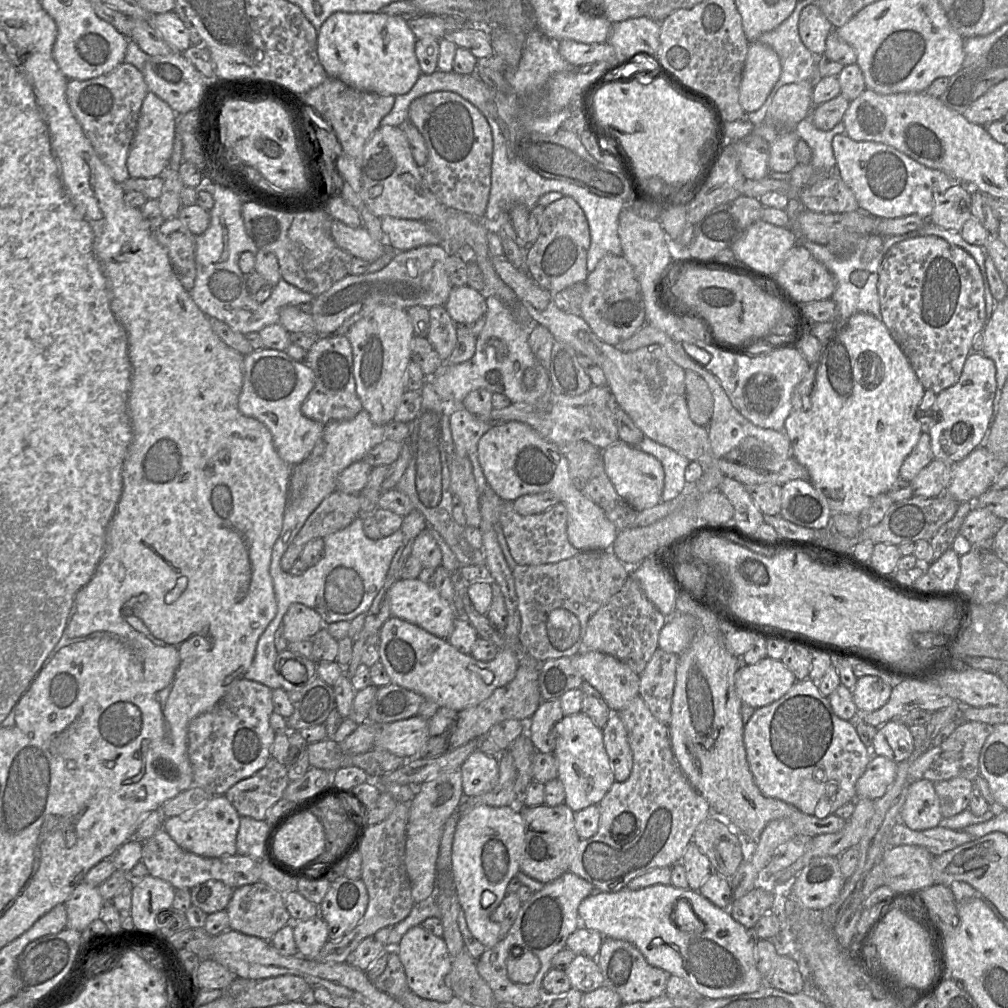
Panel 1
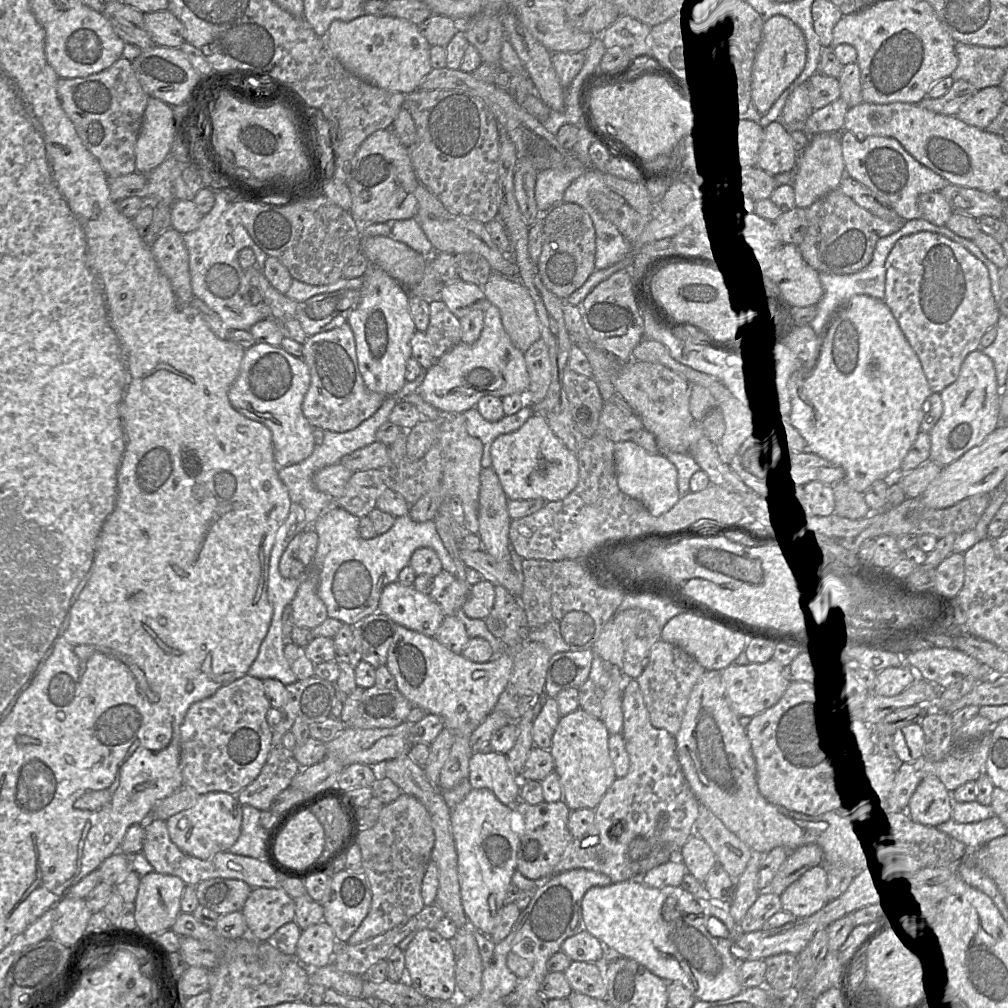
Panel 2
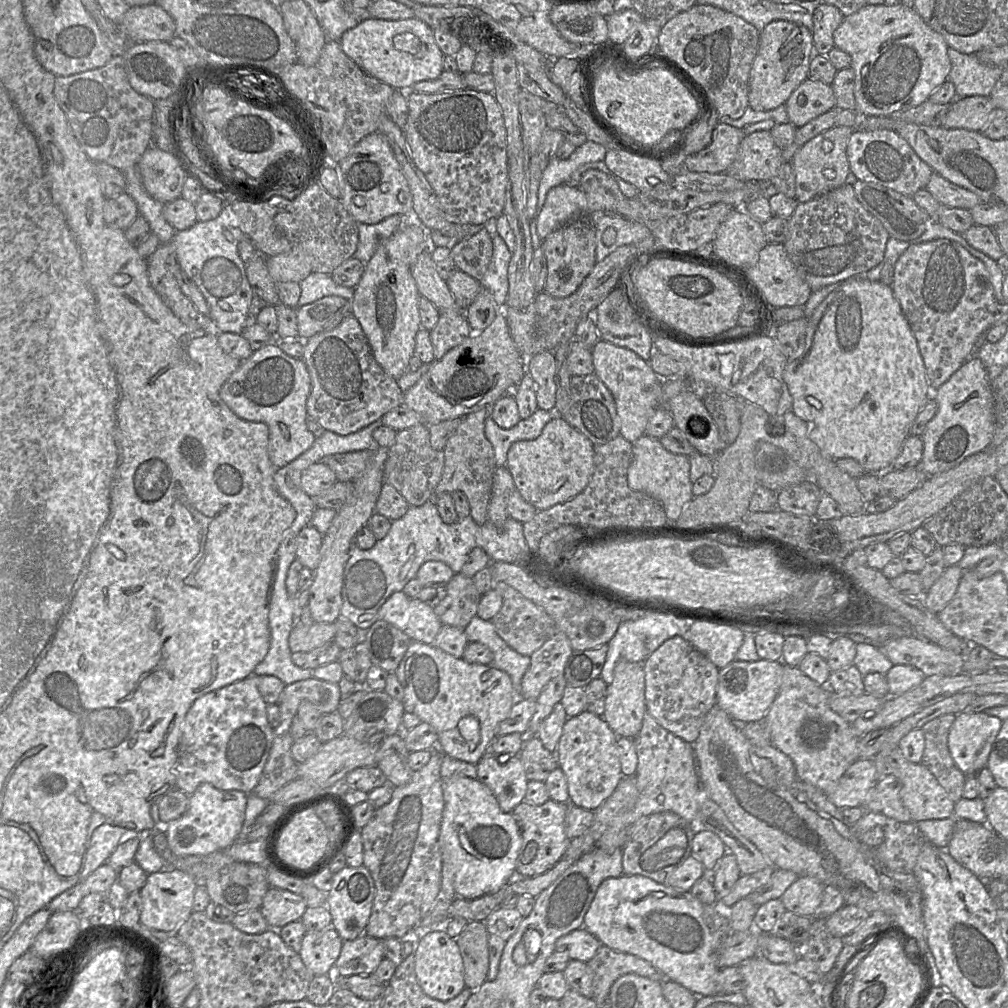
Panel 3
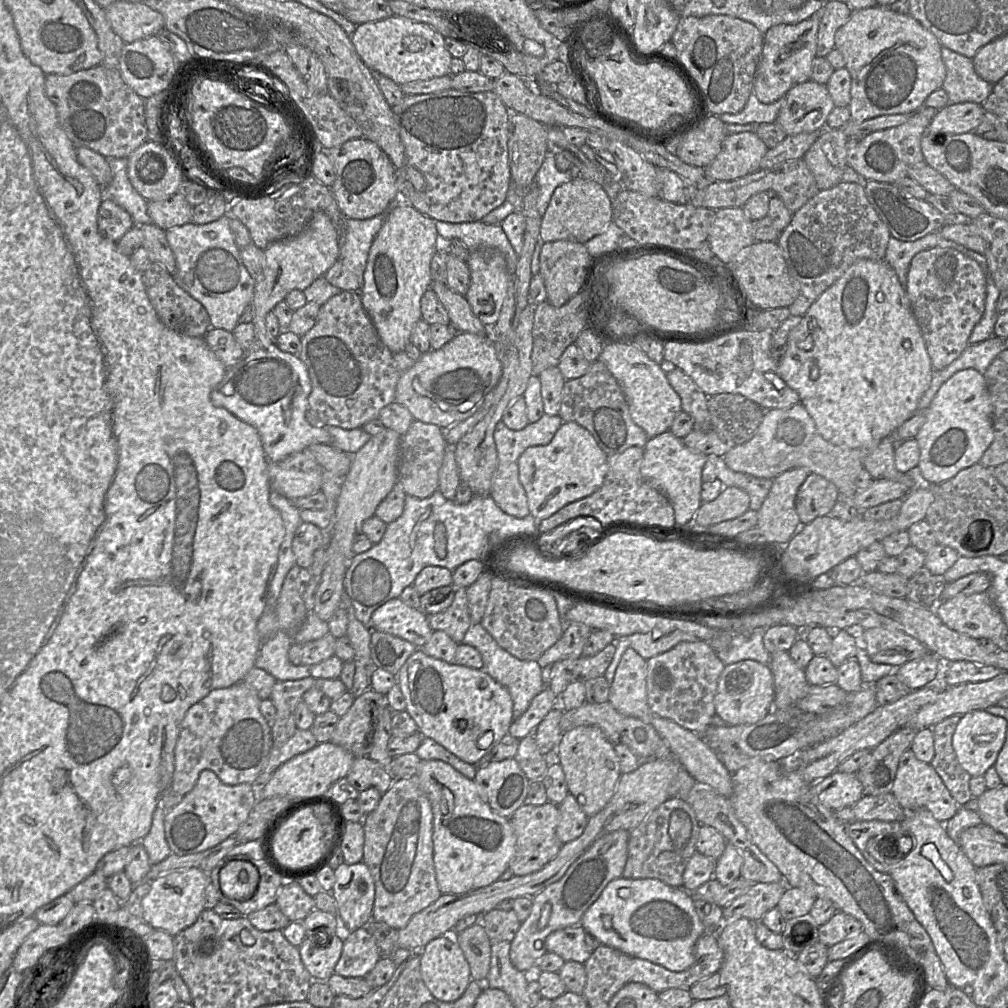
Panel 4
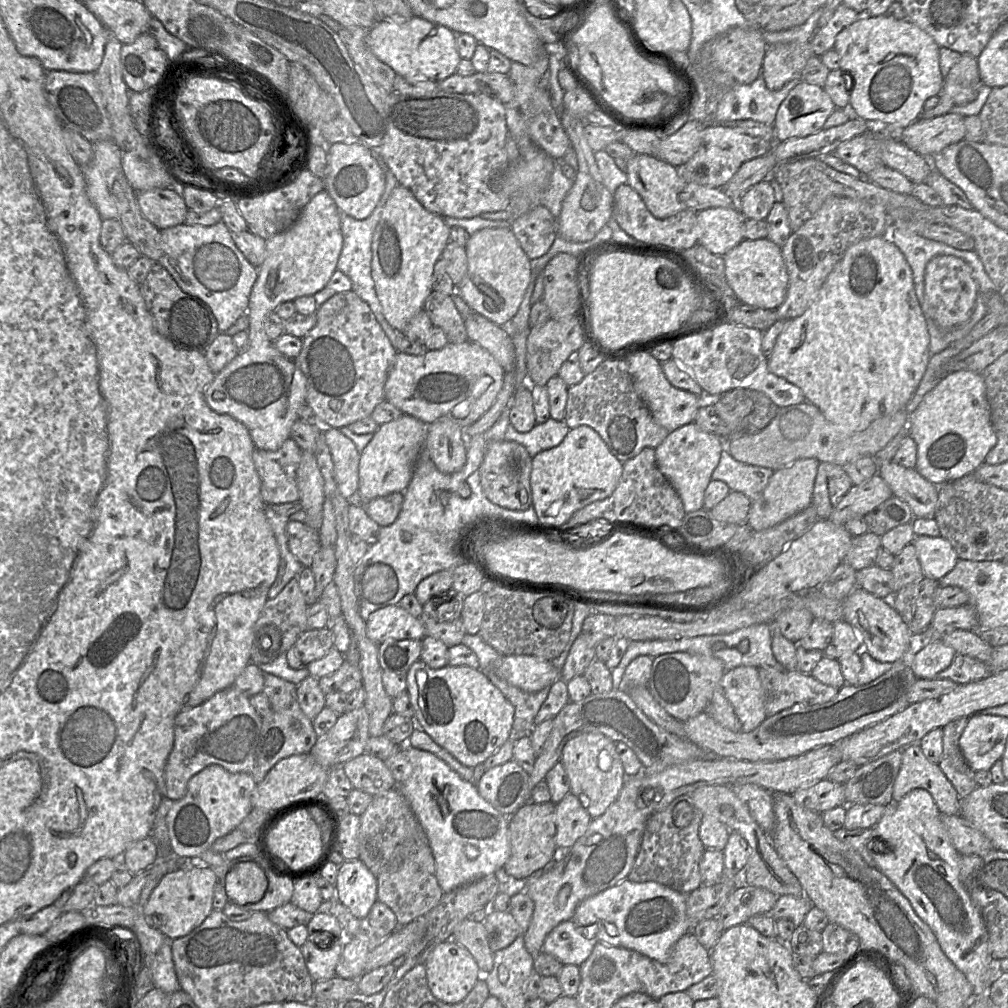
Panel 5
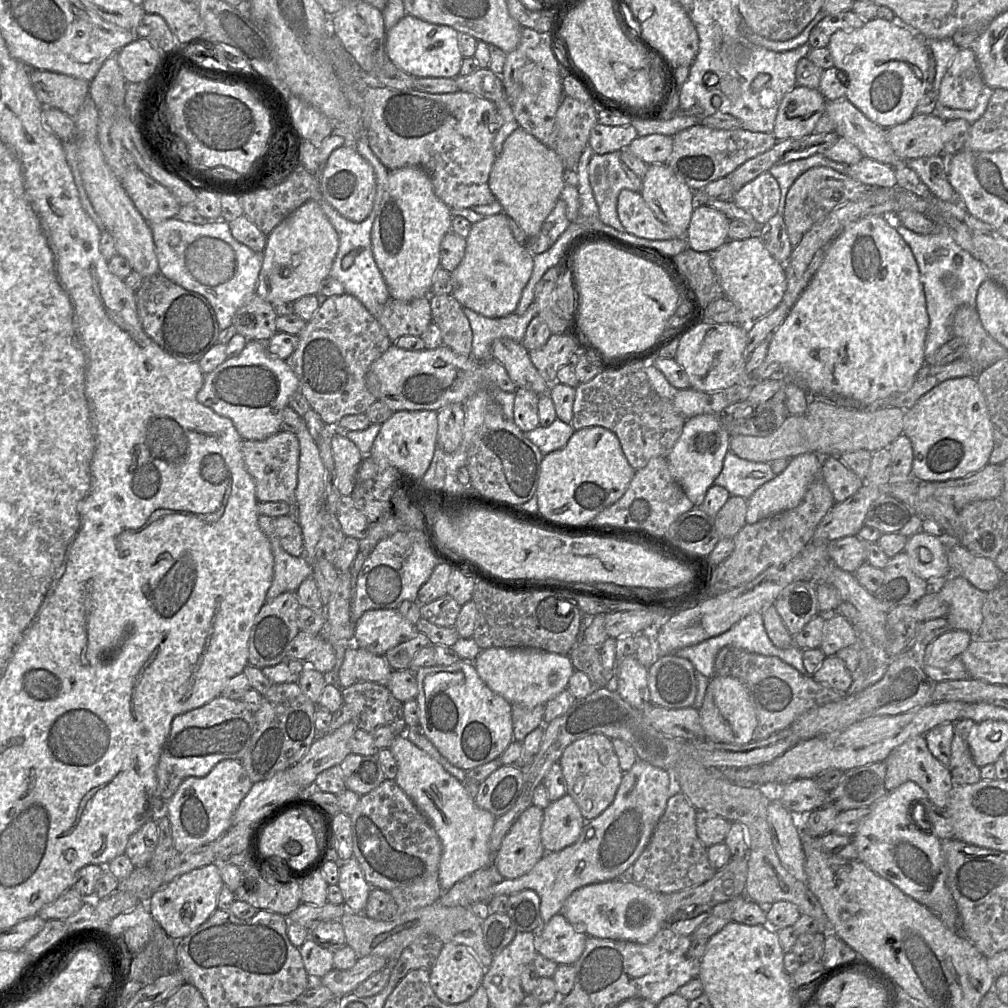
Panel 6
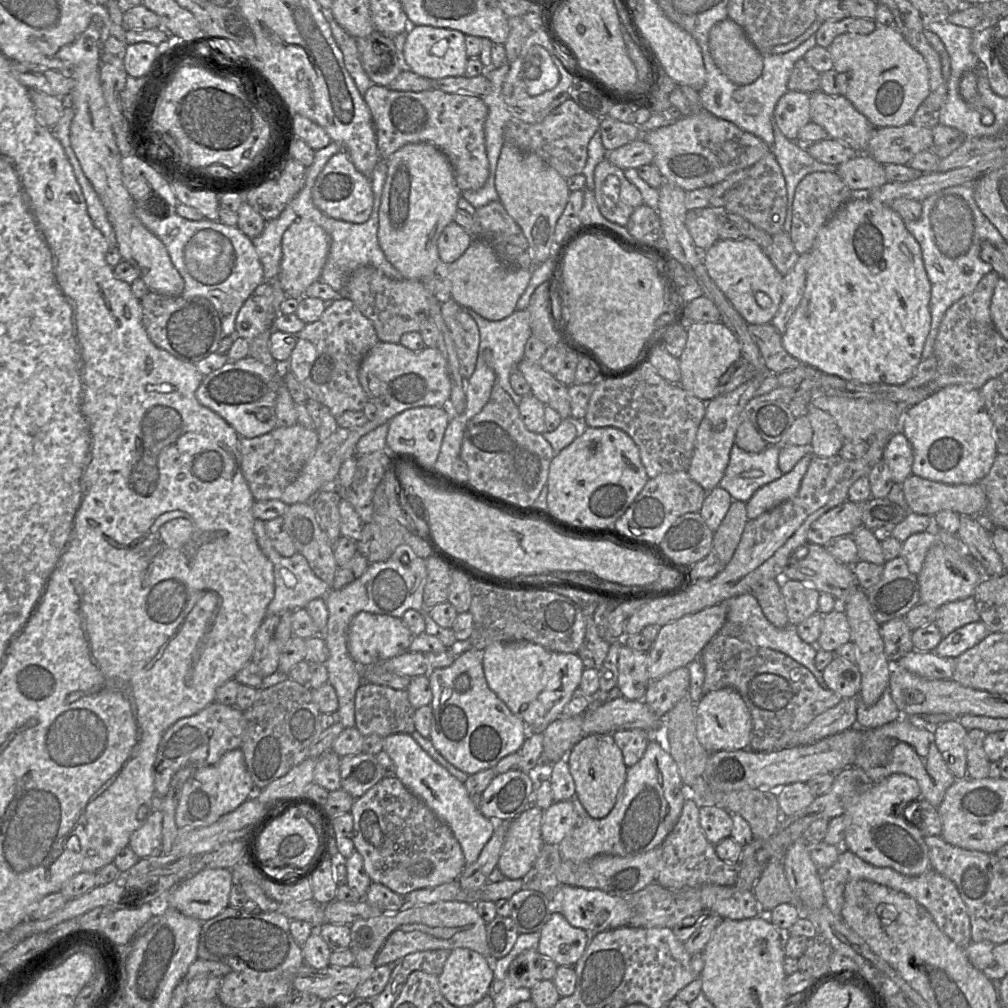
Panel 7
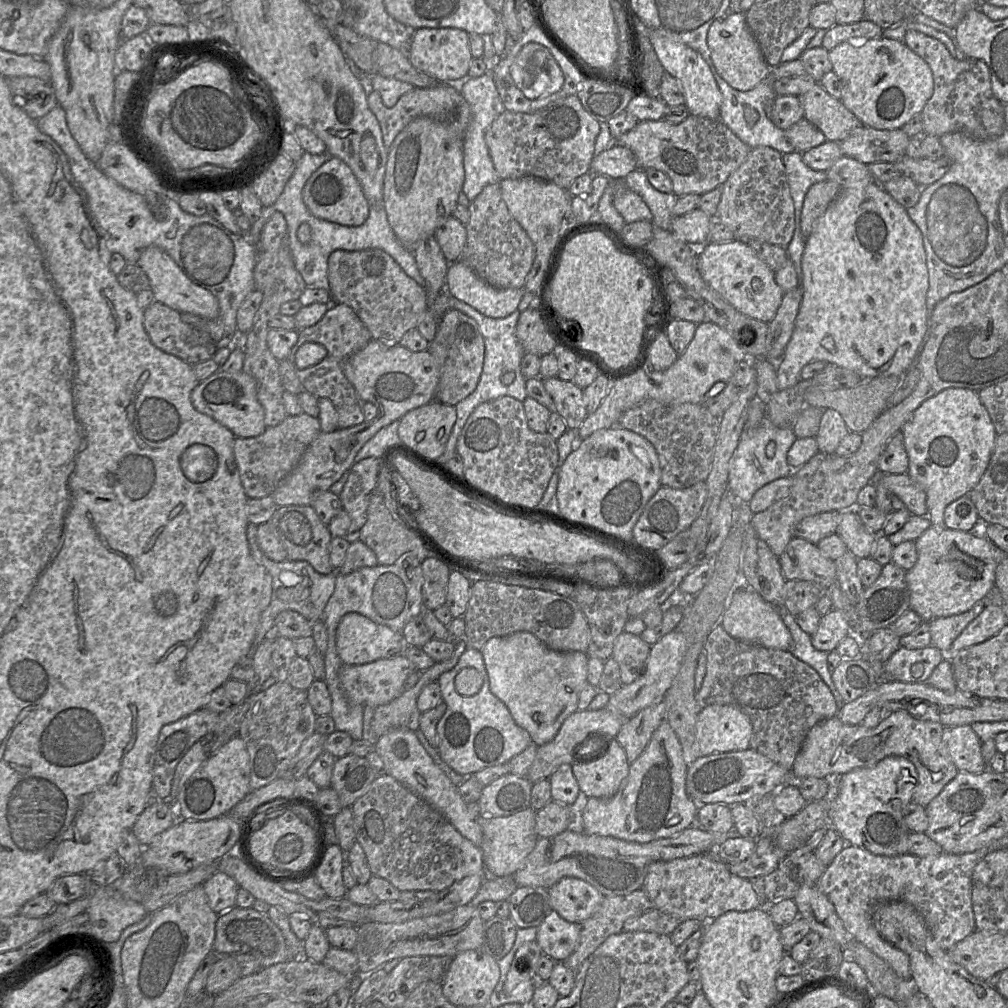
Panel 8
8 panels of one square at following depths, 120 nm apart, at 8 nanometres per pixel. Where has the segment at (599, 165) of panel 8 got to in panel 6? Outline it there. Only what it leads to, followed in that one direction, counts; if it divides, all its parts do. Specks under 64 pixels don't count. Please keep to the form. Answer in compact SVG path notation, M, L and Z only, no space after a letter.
M650 134L638 136L627 147L647 164L665 164L672 152L673 136Z

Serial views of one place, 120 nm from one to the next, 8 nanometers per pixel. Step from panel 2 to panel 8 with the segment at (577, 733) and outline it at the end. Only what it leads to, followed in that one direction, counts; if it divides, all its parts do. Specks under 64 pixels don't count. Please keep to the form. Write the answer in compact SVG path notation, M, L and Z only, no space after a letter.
M596 738L608 740L603 747L597 747L601 742L591 740L592 750L598 751L590 760L574 761L573 774L580 791L588 798L609 798L619 789L621 783L629 774L630 762L623 747L615 738Z

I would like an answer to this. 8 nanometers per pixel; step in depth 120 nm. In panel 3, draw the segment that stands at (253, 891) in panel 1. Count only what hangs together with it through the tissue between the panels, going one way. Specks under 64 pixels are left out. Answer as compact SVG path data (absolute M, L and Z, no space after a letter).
M270 887L259 910L270 929L281 929L291 922L300 921L307 907L301 894Z

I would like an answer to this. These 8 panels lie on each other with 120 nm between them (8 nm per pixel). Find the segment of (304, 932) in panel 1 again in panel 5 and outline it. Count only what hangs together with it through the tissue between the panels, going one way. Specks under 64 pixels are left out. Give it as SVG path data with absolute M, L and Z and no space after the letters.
M312 940L300 947L305 965L314 982L328 980L334 976L336 966L343 951L343 942L336 942L331 949L317 948Z

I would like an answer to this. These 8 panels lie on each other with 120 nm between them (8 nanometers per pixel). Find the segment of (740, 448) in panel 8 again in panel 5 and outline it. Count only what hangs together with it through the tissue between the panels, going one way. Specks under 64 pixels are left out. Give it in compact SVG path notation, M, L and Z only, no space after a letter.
M724 449L711 479L725 482L731 491L741 492L754 501L762 494L774 472L770 468L741 463Z

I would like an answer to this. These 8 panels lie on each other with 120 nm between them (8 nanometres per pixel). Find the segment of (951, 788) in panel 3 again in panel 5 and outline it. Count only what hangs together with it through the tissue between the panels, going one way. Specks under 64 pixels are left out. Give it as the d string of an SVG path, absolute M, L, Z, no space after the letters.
M960 717L942 728L943 752L938 763L956 789L960 800L968 796L977 787L975 771L968 765L959 747L959 738L968 721L969 717Z

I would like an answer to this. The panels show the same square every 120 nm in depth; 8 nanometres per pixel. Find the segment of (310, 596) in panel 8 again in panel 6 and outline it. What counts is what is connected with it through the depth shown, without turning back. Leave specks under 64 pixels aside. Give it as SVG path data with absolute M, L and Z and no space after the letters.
M259 515L258 523L269 539L274 556L273 582L266 593L266 601L269 602L285 592L296 592L300 584L312 576L312 566L302 557L294 557L288 554L281 546L275 532L273 519L266 515Z

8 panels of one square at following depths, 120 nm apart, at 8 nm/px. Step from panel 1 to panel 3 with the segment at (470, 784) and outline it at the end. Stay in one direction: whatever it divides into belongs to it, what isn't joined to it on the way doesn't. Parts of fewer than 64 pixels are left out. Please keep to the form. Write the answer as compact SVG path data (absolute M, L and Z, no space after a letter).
M488 753L476 768L477 779L492 790L505 813L511 813L524 801L528 780L518 755Z

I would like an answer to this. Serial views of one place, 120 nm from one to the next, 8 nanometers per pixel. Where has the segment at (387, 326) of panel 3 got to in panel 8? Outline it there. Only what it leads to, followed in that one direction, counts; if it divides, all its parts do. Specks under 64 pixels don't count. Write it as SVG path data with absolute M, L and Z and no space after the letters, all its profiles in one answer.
M418 117L397 135L388 149L383 206L395 236L407 249L413 250L420 241L435 235L437 228L452 215L465 179L463 147L464 140L453 123Z

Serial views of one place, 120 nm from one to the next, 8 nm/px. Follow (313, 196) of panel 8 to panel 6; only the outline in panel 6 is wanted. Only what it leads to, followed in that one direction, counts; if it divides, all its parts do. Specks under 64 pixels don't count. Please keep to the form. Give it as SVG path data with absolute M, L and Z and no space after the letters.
M344 145L329 156L320 176L320 192L323 199L344 218L360 223L372 211L376 194L376 178L371 164L364 159L354 145Z

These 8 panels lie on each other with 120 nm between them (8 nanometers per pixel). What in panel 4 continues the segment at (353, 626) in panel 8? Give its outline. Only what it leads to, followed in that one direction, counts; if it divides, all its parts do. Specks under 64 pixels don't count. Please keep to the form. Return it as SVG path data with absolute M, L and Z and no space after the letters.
M400 598L391 599L377 608L368 627L409 641L417 648L422 648L433 633L427 615L420 608L408 606Z

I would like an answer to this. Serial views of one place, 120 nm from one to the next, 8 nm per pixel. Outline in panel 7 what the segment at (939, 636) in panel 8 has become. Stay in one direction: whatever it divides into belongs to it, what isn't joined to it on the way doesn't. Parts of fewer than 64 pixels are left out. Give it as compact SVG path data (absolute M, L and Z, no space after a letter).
M974 596L952 601L937 608L934 623L939 628L942 638L948 636L954 630L981 620L977 611Z

